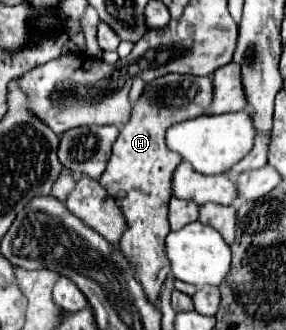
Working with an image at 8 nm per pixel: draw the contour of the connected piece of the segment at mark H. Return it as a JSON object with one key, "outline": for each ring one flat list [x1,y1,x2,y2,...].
{"outline":[[170,73,150,81,144,87,142,97,132,107,130,121,122,127,108,161,106,171,100,177,100,185,116,199,122,209,128,229,122,235,120,251,134,269,134,277,140,281,150,303,156,305,162,283,170,271,168,257,164,253,164,237,170,233,168,225,168,201,172,197,172,173,180,165,182,157,166,147,166,129,174,123,204,115,212,103,212,79,196,75]]}

